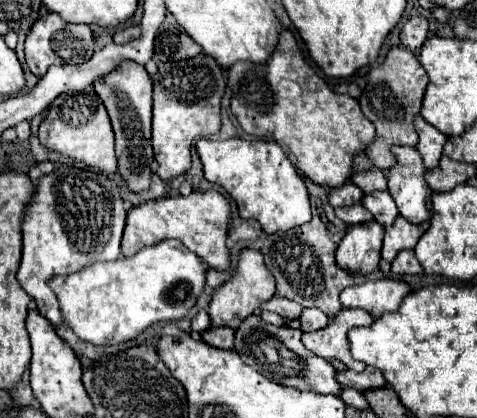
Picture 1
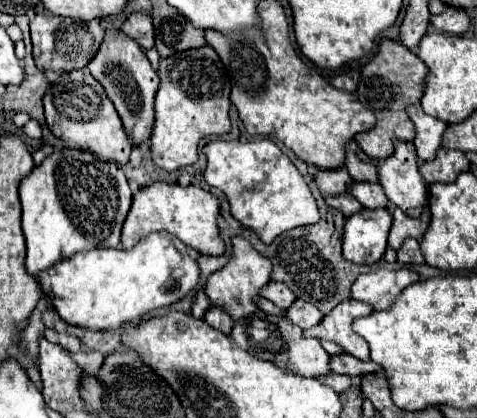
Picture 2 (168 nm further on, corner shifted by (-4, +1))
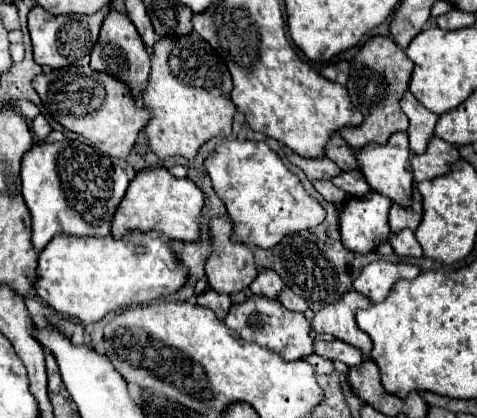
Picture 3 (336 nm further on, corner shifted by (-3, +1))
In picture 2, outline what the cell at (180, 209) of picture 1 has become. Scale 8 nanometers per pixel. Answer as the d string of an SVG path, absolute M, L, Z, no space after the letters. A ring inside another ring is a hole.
M152 183L140 191L136 191L130 213L126 217L122 229L122 247L130 251L140 239L154 231L168 231L176 235L182 243L196 249L202 255L222 255L224 241L218 229L218 213L220 213L220 199L202 187L188 185L170 185L170 183Z

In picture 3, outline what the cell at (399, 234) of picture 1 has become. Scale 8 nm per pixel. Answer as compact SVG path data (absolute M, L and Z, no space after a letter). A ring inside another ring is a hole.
M391 205L389 211L389 227L391 231L401 231L401 229L411 229L415 231L417 225L421 223L421 213L413 211L413 207L399 207L399 205Z

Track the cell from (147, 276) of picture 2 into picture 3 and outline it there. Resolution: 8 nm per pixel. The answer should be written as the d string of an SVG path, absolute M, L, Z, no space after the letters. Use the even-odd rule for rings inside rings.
M129 231L121 239L95 237L95 239L79 239L77 235L55 235L51 243L39 253L39 267L35 289L41 299L45 299L57 313L71 315L79 319L83 325L101 321L109 311L119 311L129 305L149 303L161 297L167 297L183 287L187 279L187 269L179 263L177 255L171 249L171 239L157 231Z

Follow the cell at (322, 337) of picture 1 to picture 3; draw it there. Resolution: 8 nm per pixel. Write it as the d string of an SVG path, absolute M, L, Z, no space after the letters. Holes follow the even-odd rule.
M347 291L339 303L327 305L315 313L311 327L315 333L329 333L353 347L357 347L365 357L371 353L371 337L363 333L355 323L355 311L369 307L369 299L359 295L359 291Z

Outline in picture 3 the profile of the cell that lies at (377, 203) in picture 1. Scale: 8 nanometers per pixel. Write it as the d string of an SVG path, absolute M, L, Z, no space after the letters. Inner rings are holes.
M341 171L335 179L333 179L333 183L337 185L337 187L341 187L347 195L351 195L351 197L365 197L367 193L369 193L369 185L367 185L367 181L363 179L363 175L361 175L361 171Z

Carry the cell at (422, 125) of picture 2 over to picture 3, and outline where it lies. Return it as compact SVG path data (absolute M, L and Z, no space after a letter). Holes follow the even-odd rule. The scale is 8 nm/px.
M407 91L407 95L401 99L401 109L405 111L405 115L409 117L409 143L413 153L423 153L427 147L427 141L433 135L435 123L437 123L437 115L427 111L417 99L415 95L411 95Z

